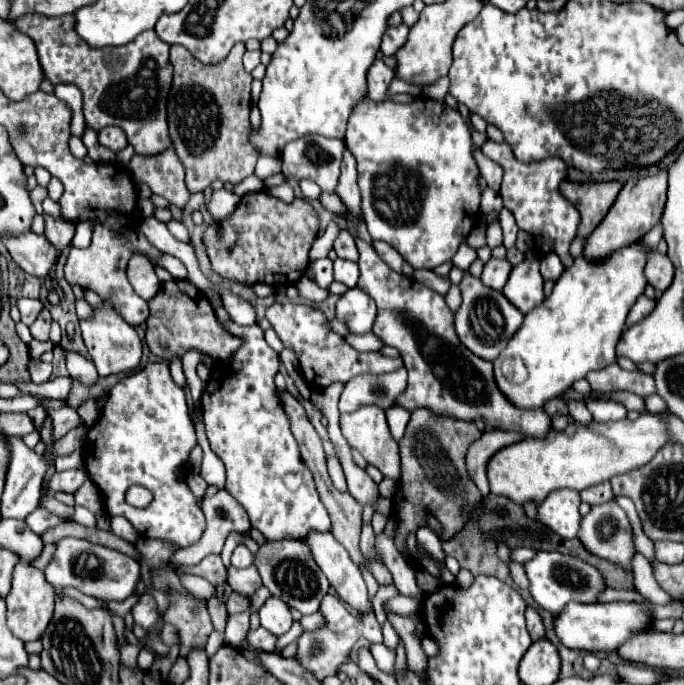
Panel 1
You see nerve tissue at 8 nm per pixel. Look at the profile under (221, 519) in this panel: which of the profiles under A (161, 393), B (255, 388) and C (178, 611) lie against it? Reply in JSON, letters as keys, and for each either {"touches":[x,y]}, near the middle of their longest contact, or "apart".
{"A":{"touches":[203,525]},"B":{"touches":[240,505]},"C":"apart"}

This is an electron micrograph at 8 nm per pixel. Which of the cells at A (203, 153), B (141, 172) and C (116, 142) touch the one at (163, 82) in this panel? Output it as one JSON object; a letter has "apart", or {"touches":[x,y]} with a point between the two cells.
{"A":{"touches":[167,97]},"B":{"touches":[152,154]},"C":{"touches":[120,129]}}

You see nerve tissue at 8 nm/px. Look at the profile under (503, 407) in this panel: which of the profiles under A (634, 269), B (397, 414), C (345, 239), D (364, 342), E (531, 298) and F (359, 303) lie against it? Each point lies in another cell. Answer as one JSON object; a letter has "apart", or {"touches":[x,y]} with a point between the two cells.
{"A":{"touches":[506,397]},"B":{"touches":[403,408]},"C":{"touches":[357,250]},"D":{"touches":[377,337]},"E":"apart","F":{"touches":[371,300]}}

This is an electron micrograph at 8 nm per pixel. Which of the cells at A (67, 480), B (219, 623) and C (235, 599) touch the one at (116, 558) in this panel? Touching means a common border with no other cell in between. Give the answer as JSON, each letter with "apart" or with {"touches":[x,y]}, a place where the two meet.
{"A":"apart","B":"apart","C":"apart"}

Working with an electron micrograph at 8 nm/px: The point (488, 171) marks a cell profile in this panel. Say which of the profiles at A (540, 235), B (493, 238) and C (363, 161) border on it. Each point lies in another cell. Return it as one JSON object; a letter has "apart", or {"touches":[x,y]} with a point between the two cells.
{"A":{"touches":[498,165]},"B":"apart","C":{"touches":[474,160]}}

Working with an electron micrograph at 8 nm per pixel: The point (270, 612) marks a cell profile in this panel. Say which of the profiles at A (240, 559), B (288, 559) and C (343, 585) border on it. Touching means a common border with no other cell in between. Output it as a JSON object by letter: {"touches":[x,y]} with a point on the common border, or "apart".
{"A":"apart","B":{"touches":[282,599]},"C":"apart"}

